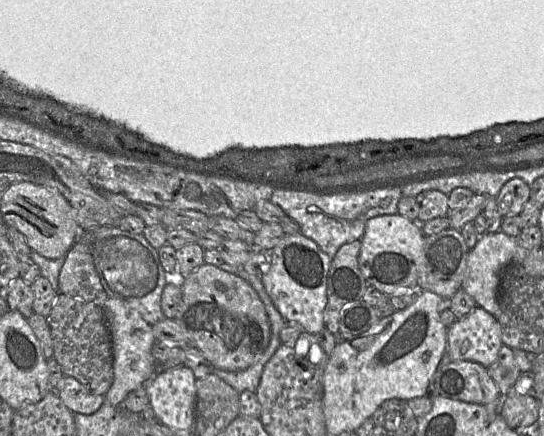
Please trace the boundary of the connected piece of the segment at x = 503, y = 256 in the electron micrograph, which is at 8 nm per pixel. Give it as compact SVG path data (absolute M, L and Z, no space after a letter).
M502 232L484 234L479 237L476 245L470 249L467 257L466 274L461 288L464 289L477 305L491 313L496 319L500 316L499 287L503 272L519 257L519 247L522 247L518 238Z

